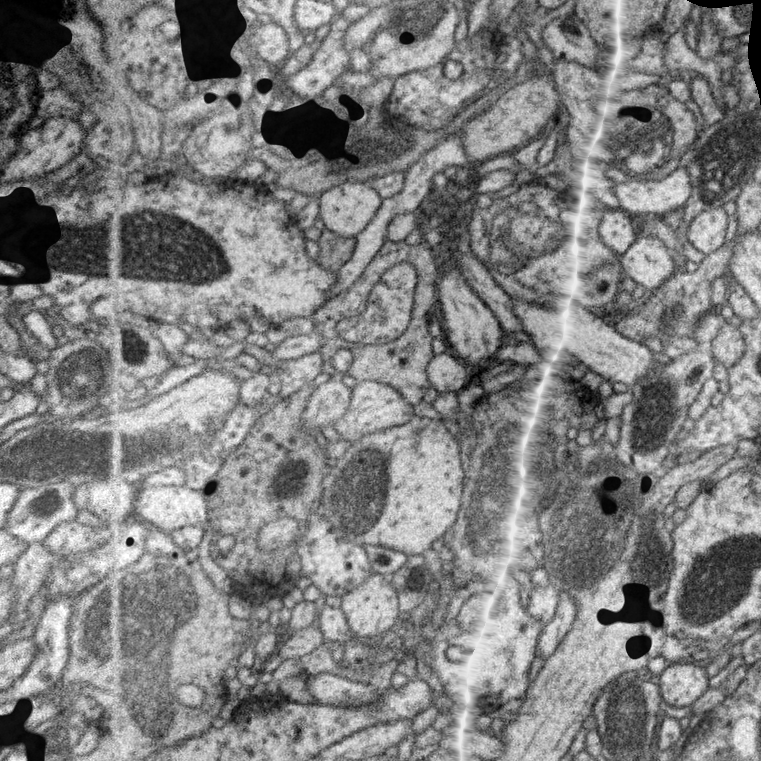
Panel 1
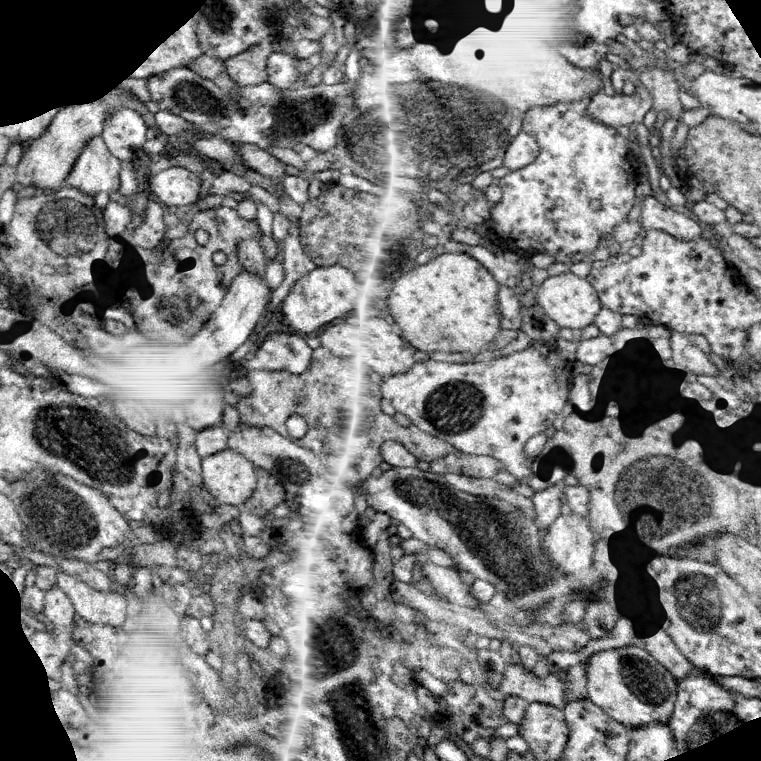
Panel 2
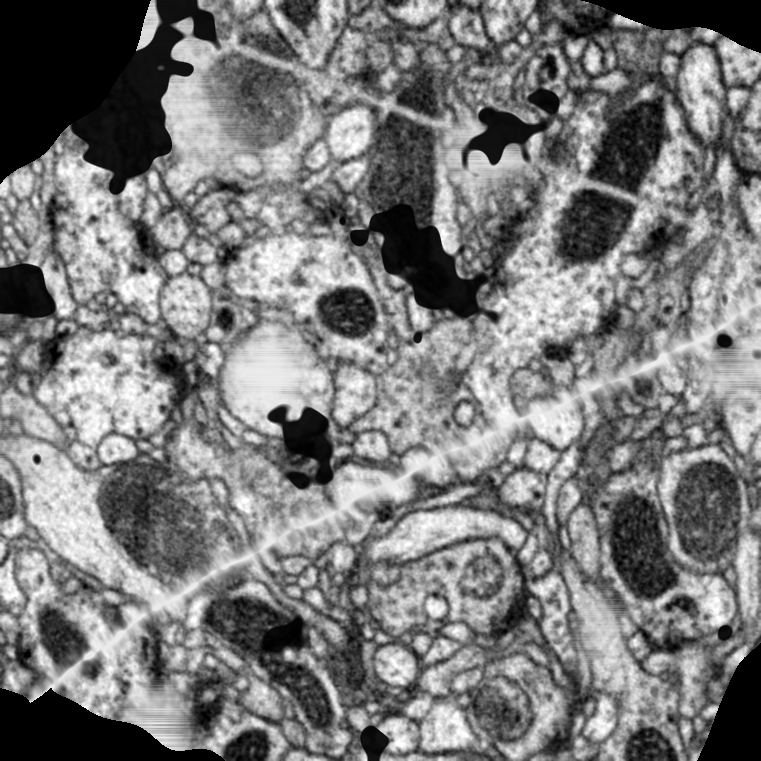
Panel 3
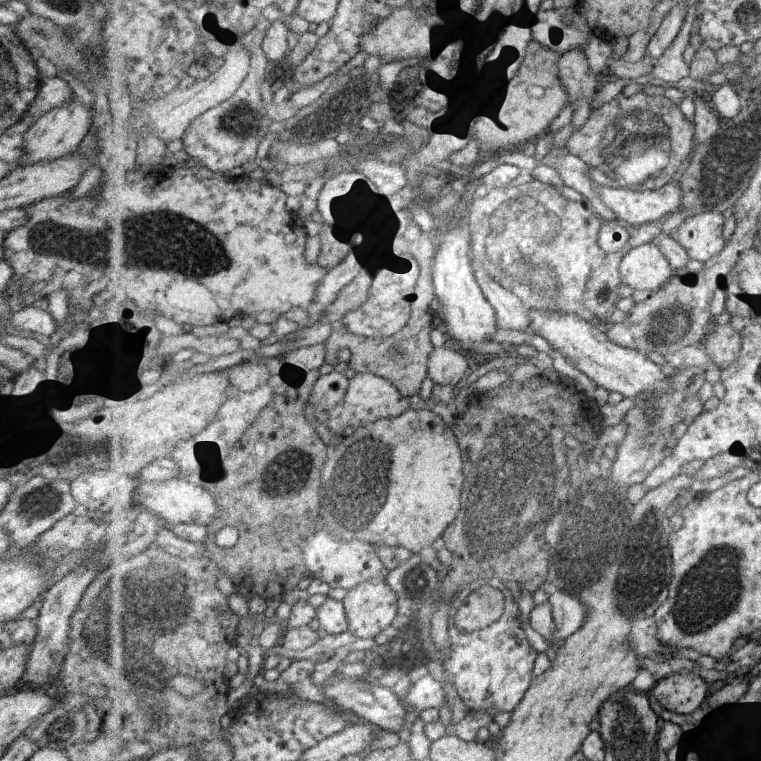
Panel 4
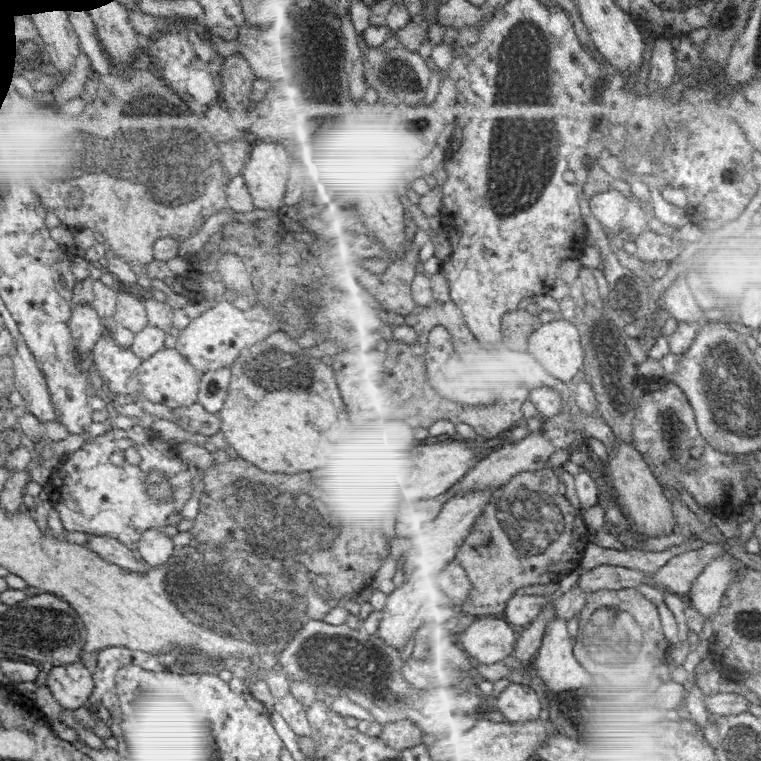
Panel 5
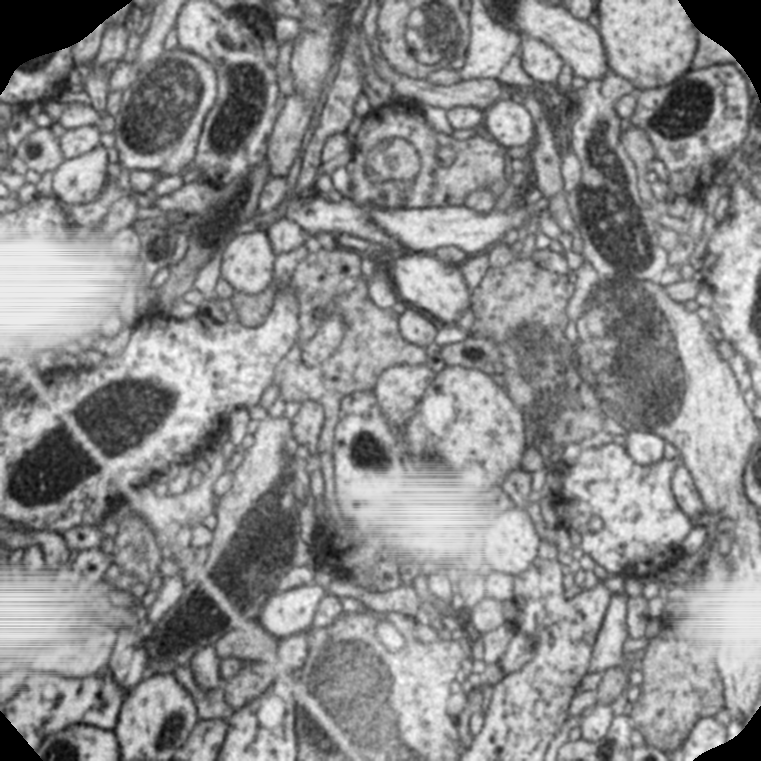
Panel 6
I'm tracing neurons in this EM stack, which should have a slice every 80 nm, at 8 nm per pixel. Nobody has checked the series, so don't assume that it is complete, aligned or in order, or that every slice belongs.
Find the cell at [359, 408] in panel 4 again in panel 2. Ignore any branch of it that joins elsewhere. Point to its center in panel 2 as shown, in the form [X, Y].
[388, 353]

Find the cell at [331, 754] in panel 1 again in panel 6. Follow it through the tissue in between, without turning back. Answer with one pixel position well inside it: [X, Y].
[614, 633]

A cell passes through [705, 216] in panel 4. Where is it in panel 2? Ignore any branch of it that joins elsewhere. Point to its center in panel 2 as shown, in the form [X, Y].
[124, 129]

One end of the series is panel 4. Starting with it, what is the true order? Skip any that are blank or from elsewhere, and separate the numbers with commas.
4, 1, 5, 6, 3, 2

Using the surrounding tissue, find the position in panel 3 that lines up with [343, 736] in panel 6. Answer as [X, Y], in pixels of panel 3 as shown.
[239, 53]

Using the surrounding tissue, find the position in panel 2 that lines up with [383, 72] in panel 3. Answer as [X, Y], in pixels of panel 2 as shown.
[591, 606]

